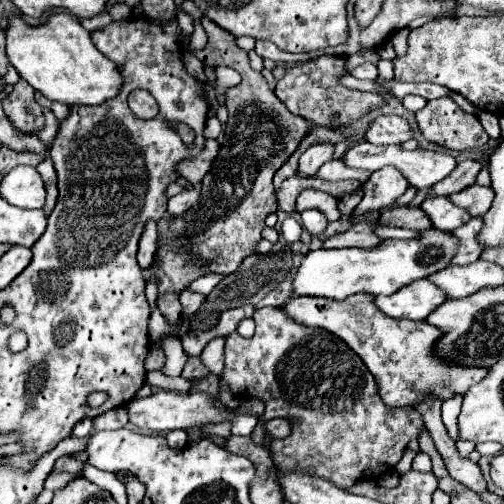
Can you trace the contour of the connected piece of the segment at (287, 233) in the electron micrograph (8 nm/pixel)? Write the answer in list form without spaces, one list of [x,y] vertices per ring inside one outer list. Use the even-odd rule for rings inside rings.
[[[288,216],[282,223],[281,232],[287,243],[293,243],[300,241],[303,229],[296,219]]]

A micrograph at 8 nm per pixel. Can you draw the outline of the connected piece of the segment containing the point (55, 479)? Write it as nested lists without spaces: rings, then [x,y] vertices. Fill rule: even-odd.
[[[64,473],[64,475],[50,475],[50,477],[44,481],[44,489],[50,489],[50,491],[60,489],[60,487],[64,487],[70,479],[80,477],[80,475],[82,475],[82,473],[76,473],[76,475],[68,475],[68,473]]]

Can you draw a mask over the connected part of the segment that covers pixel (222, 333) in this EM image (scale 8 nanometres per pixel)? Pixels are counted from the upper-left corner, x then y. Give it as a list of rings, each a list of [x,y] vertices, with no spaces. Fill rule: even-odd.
[[[244,305],[244,307],[236,307],[236,309],[230,309],[230,311],[224,311],[224,313],[220,315],[220,321],[218,321],[212,329],[204,331],[204,341],[208,343],[210,339],[216,339],[216,337],[228,337],[230,333],[236,331],[236,325],[238,325],[242,319],[252,317],[254,311],[256,311],[256,309],[254,309],[252,305]]]

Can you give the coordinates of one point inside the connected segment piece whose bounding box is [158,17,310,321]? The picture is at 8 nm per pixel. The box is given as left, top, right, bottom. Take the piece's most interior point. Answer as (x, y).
(237, 194)

